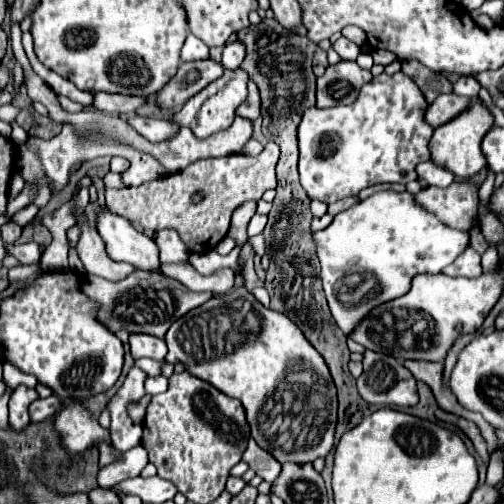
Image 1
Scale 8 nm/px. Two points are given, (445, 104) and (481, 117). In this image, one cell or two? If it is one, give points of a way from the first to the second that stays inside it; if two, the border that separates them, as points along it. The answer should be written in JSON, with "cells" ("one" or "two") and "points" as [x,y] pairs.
{"cells":"two","points":[[435,130],[439,126],[445,125],[445,122],[451,121],[455,116],[463,113],[470,107],[472,101]]}

